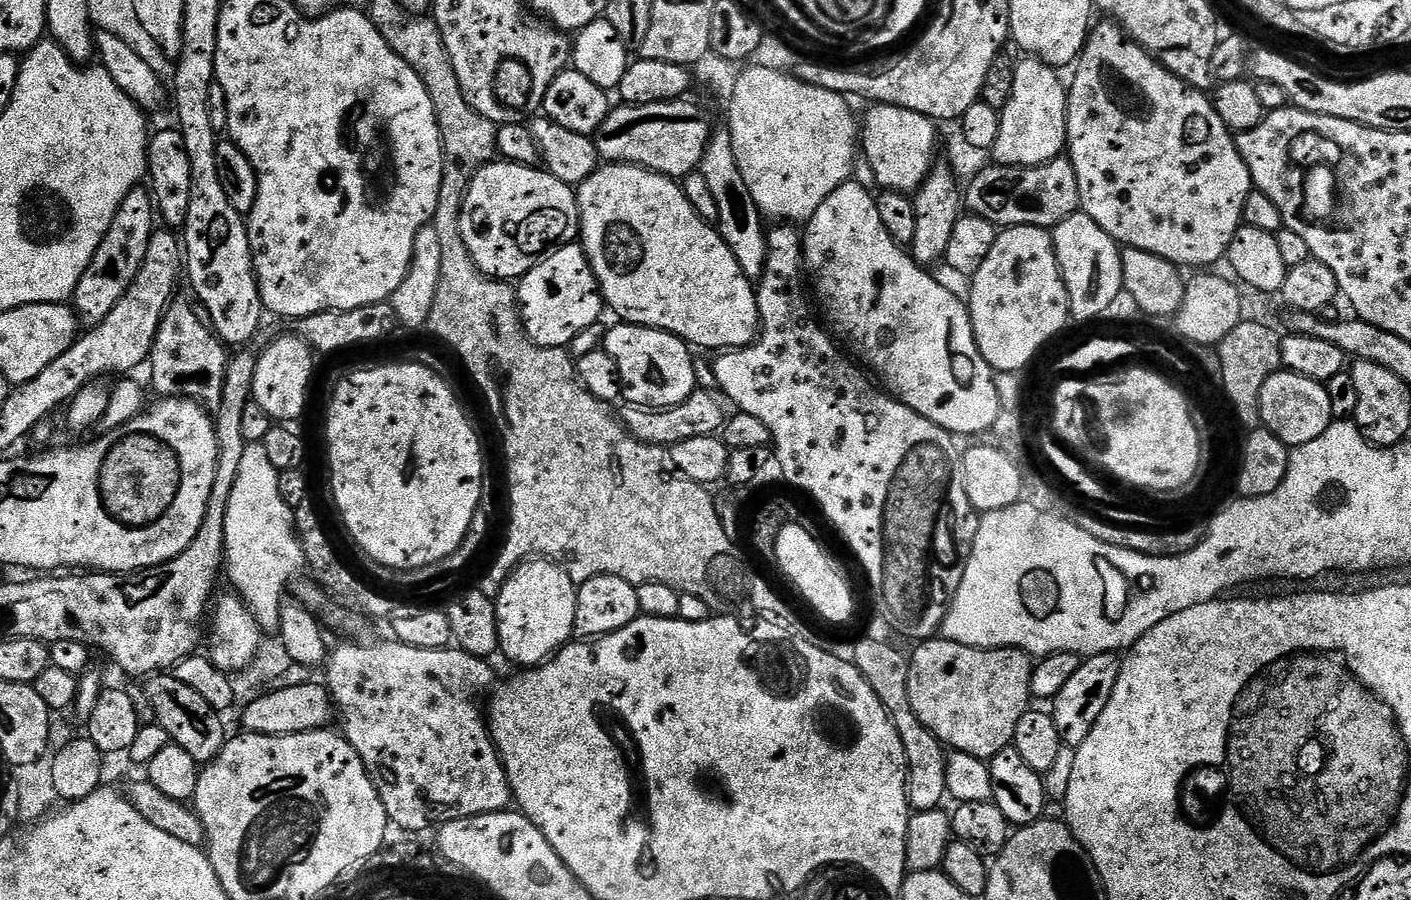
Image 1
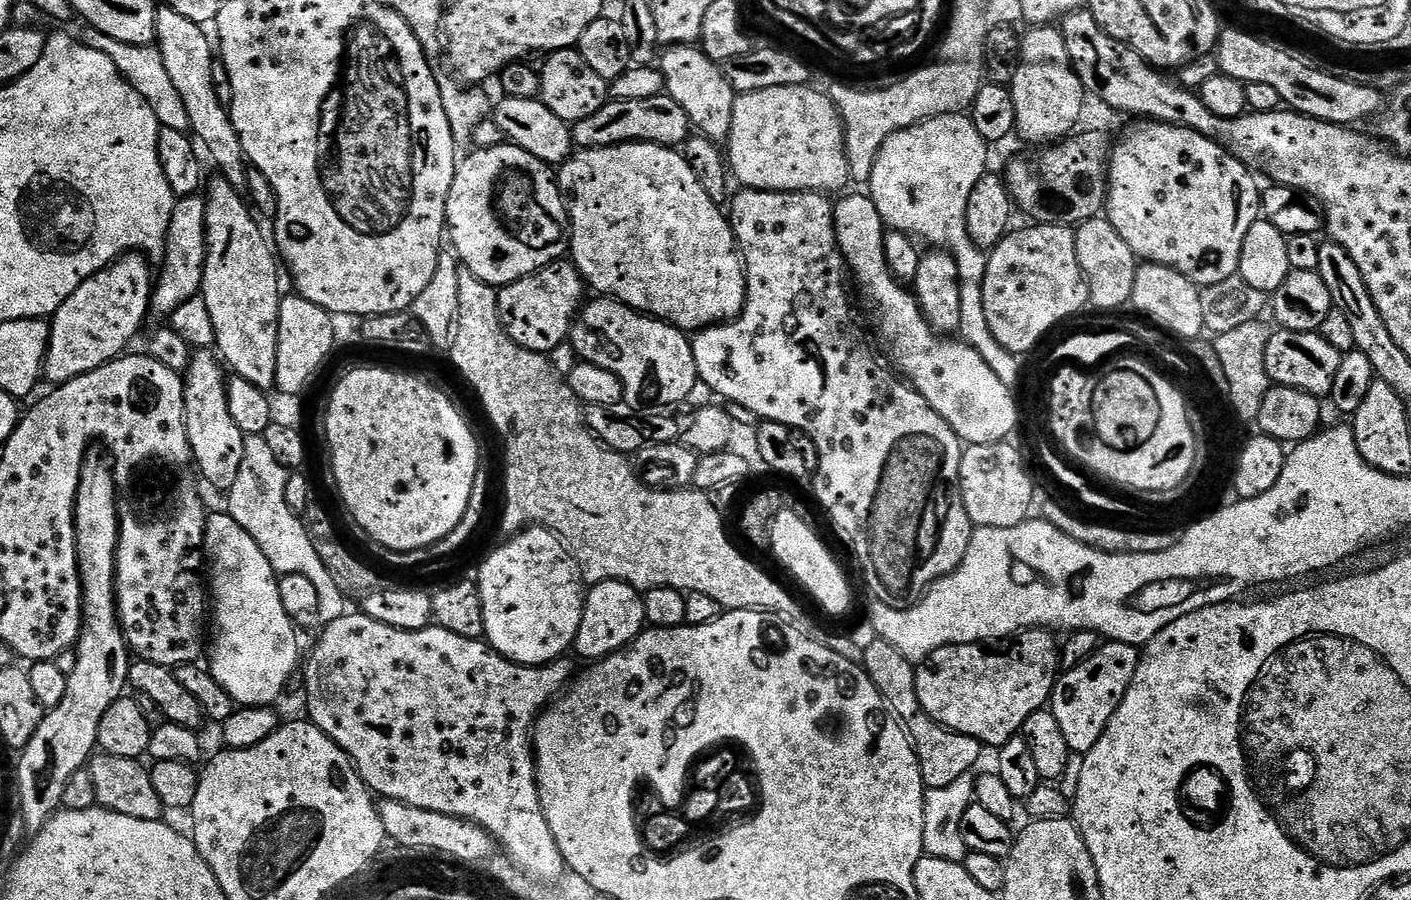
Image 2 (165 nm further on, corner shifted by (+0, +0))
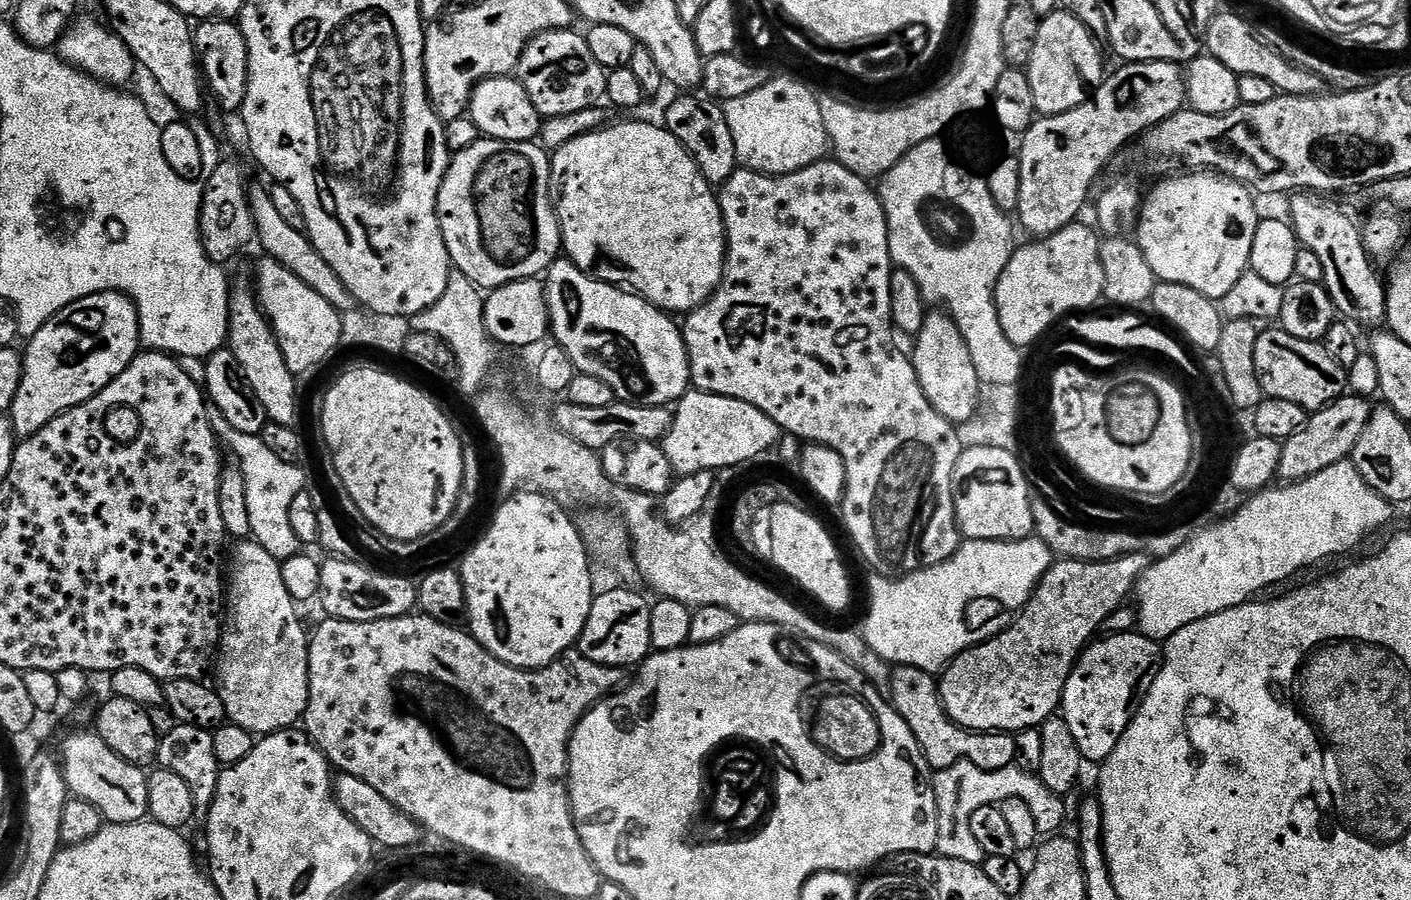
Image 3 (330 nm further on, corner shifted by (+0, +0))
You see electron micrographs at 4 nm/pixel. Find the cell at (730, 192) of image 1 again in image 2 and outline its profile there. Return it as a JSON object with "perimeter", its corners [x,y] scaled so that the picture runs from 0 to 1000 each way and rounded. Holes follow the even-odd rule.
{"perimeter":[[[476,51],[471,58],[473,59],[467,63],[466,74],[471,83],[472,104],[486,122],[488,139],[495,150],[508,162],[512,161],[517,149],[517,136],[520,136],[520,113],[523,106],[516,94],[512,74],[493,51]]]}

